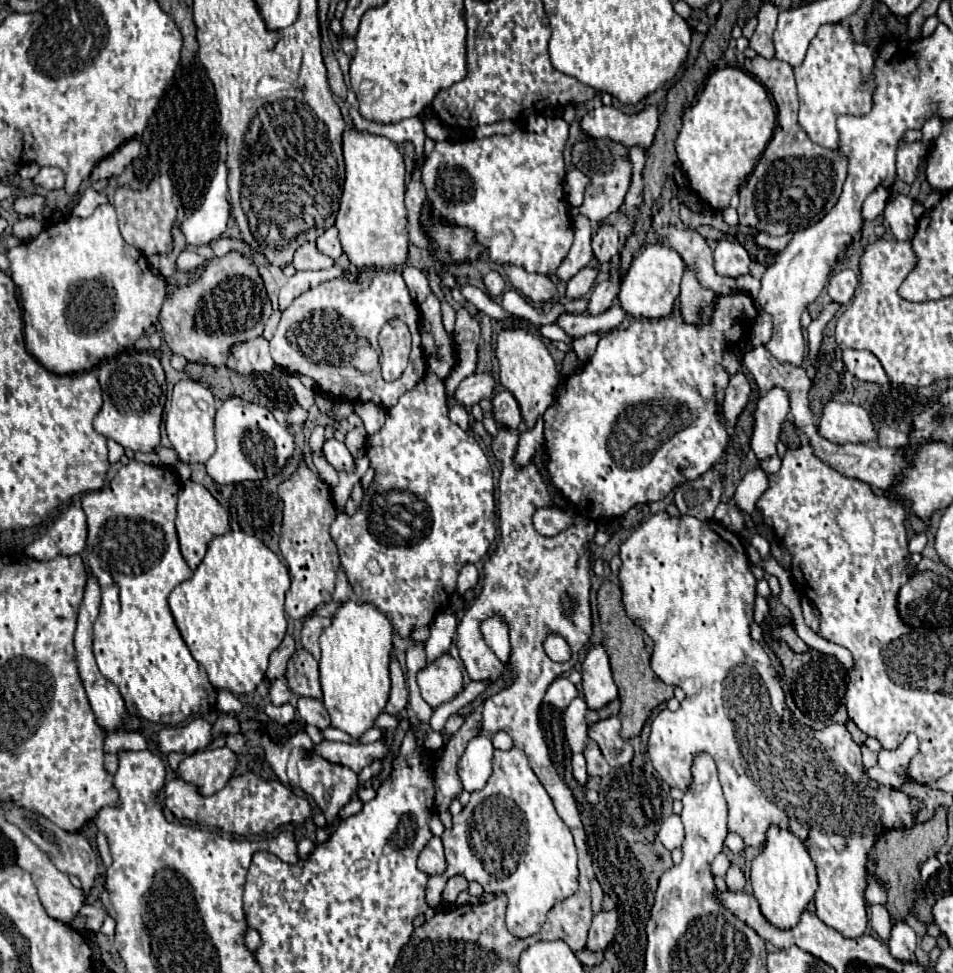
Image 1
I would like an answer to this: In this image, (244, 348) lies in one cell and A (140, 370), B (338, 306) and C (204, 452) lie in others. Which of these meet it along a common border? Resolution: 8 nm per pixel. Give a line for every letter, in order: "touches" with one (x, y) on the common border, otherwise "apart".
A: apart
B: touches (271, 355)
C: apart

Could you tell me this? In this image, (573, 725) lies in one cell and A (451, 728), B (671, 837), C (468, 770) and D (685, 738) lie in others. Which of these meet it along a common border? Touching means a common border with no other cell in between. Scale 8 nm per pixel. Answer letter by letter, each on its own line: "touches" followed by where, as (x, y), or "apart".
A: apart
B: apart
C: apart
D: apart

